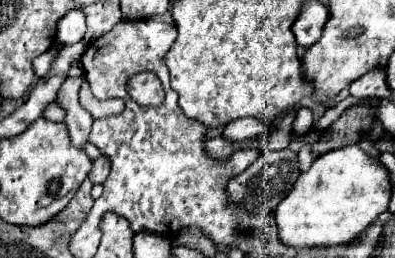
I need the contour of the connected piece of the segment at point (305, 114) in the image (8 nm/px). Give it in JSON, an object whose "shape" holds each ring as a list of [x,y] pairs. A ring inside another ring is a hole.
{"shape":[[[300,107],[296,113],[296,119],[292,123],[292,131],[296,137],[304,137],[312,129],[312,111],[306,107]]]}

